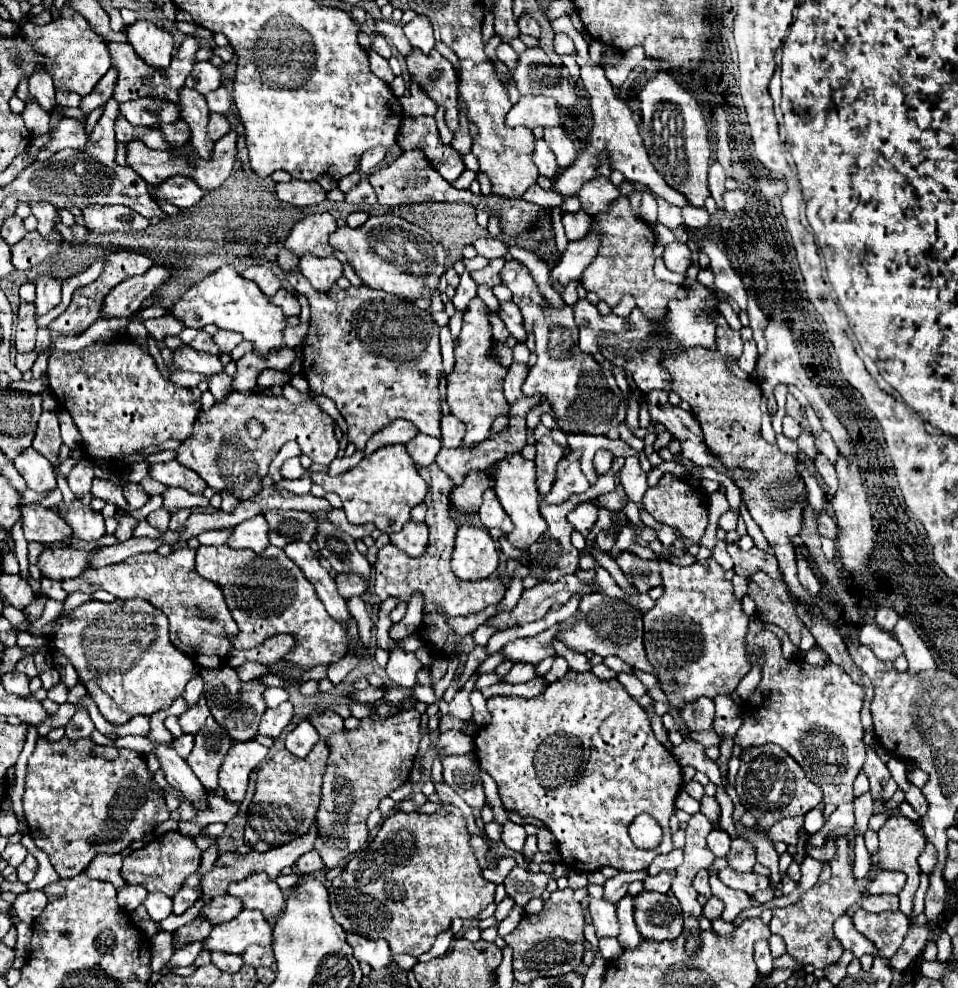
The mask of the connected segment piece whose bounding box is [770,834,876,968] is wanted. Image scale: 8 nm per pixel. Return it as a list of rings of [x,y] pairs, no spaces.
[[[844,834],[836,838],[836,854],[830,860],[832,878],[828,882],[816,882],[814,888],[808,890],[806,894],[802,894],[798,902],[794,902],[786,908],[774,910],[774,916],[770,922],[770,932],[784,938],[788,954],[794,956],[798,964],[804,964],[804,966],[812,964],[814,968],[826,968],[826,966],[838,962],[844,952],[842,944],[834,938],[832,924],[836,922],[836,918],[840,918],[848,908],[852,908],[866,894],[866,886],[874,878],[874,872],[876,872],[876,866],[872,864],[870,872],[868,872],[868,880],[866,878],[856,880],[852,874],[854,856],[850,854],[848,846],[850,846],[850,842]]]

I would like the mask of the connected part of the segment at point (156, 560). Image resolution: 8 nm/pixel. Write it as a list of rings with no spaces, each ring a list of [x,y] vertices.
[[[192,548],[174,550],[168,556],[160,556],[156,552],[136,554],[124,562],[104,568],[90,568],[78,578],[62,580],[62,588],[66,592],[82,590],[86,594],[106,590],[122,600],[142,598],[150,602],[166,614],[170,622],[170,640],[182,654],[186,654],[194,664],[200,664],[202,668],[218,668],[226,664],[226,654],[232,650],[230,636],[238,632],[238,626],[234,626],[230,618],[222,590],[218,590],[214,582],[196,574],[194,556],[196,550]]]

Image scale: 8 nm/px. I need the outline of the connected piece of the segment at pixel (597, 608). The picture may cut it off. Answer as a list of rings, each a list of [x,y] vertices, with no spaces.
[[[584,594],[578,606],[578,622],[572,630],[558,634],[558,638],[572,650],[578,652],[594,652],[600,656],[618,656],[632,668],[650,672],[650,664],[646,662],[646,652],[642,644],[642,612],[624,600],[608,598],[604,594]]]

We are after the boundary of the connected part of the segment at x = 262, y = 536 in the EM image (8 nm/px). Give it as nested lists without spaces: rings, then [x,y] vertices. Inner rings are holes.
[[[262,516],[238,524],[226,542],[230,548],[250,548],[254,552],[262,552],[268,544],[268,522]]]

